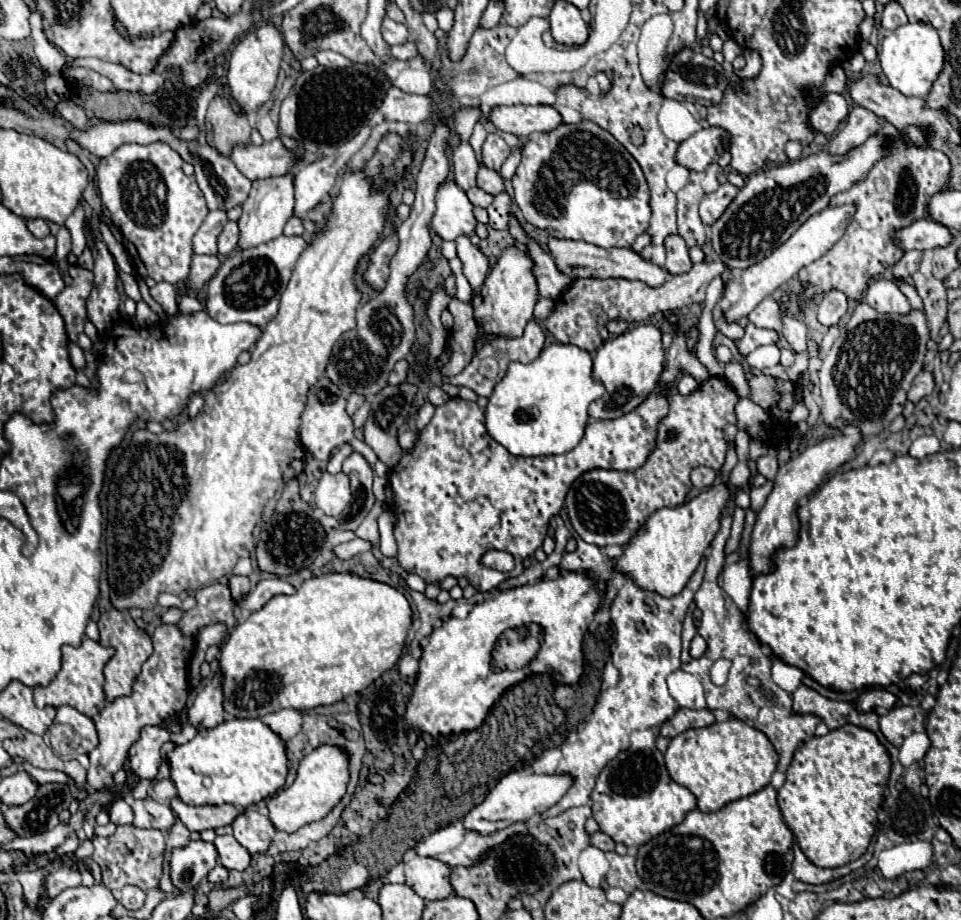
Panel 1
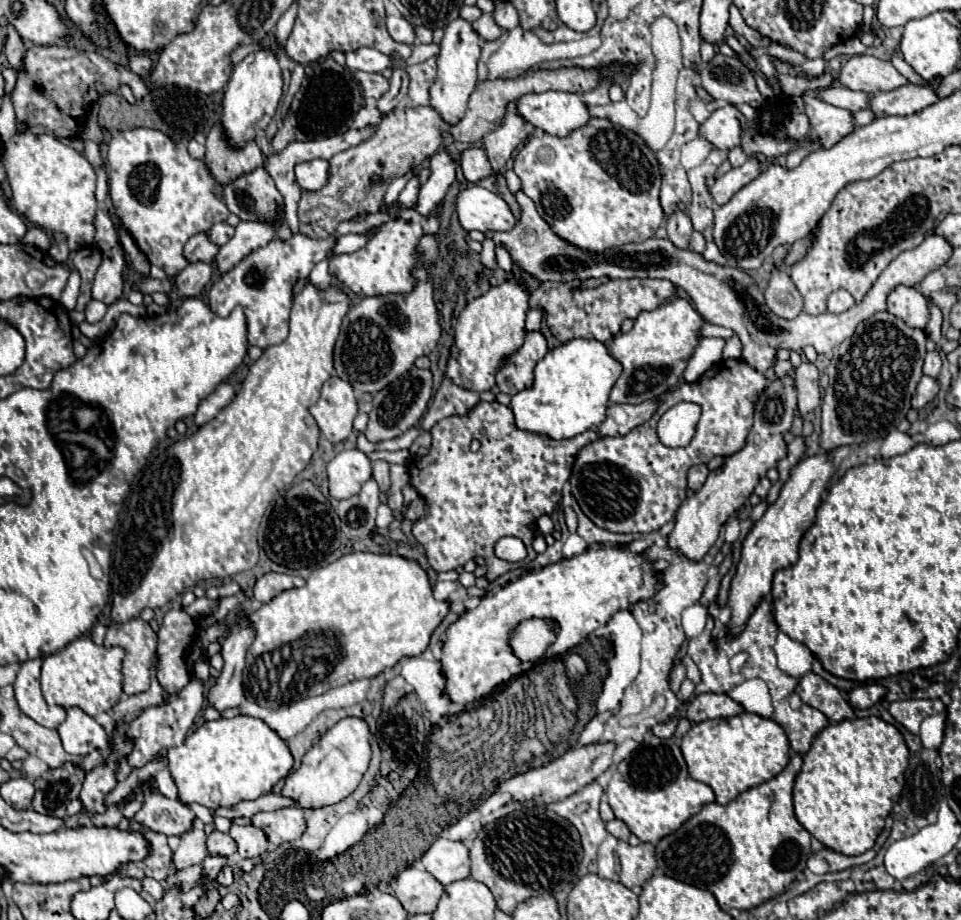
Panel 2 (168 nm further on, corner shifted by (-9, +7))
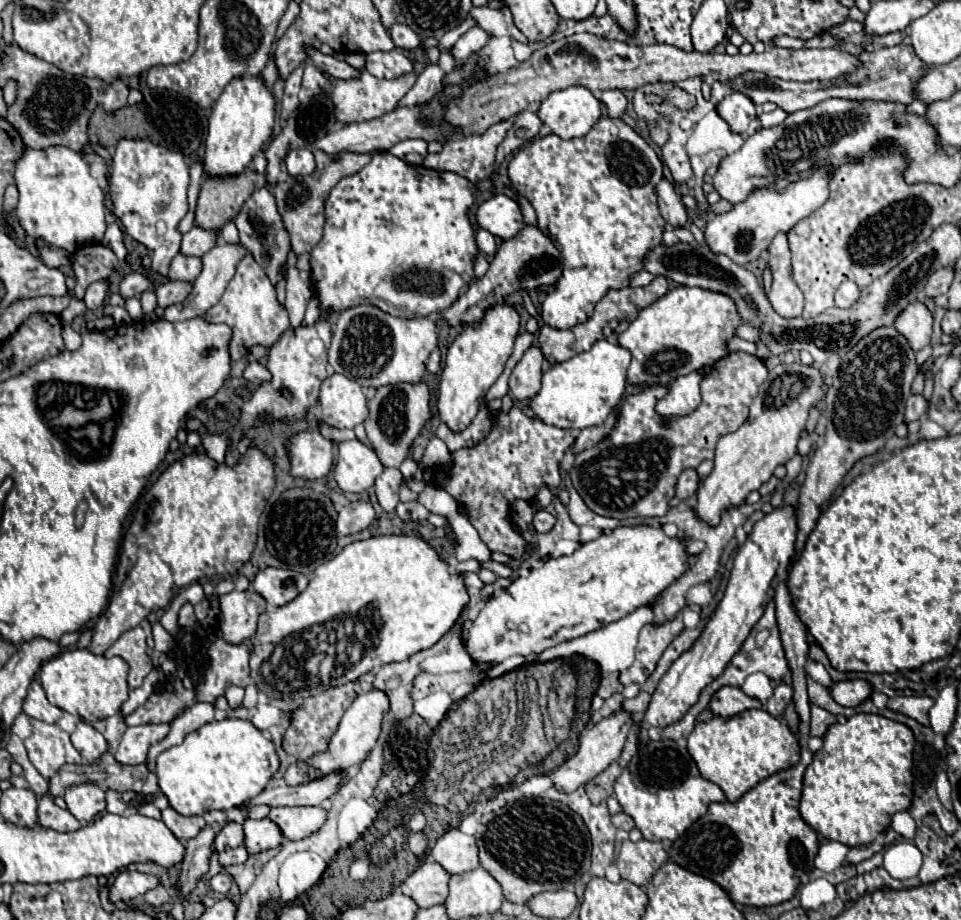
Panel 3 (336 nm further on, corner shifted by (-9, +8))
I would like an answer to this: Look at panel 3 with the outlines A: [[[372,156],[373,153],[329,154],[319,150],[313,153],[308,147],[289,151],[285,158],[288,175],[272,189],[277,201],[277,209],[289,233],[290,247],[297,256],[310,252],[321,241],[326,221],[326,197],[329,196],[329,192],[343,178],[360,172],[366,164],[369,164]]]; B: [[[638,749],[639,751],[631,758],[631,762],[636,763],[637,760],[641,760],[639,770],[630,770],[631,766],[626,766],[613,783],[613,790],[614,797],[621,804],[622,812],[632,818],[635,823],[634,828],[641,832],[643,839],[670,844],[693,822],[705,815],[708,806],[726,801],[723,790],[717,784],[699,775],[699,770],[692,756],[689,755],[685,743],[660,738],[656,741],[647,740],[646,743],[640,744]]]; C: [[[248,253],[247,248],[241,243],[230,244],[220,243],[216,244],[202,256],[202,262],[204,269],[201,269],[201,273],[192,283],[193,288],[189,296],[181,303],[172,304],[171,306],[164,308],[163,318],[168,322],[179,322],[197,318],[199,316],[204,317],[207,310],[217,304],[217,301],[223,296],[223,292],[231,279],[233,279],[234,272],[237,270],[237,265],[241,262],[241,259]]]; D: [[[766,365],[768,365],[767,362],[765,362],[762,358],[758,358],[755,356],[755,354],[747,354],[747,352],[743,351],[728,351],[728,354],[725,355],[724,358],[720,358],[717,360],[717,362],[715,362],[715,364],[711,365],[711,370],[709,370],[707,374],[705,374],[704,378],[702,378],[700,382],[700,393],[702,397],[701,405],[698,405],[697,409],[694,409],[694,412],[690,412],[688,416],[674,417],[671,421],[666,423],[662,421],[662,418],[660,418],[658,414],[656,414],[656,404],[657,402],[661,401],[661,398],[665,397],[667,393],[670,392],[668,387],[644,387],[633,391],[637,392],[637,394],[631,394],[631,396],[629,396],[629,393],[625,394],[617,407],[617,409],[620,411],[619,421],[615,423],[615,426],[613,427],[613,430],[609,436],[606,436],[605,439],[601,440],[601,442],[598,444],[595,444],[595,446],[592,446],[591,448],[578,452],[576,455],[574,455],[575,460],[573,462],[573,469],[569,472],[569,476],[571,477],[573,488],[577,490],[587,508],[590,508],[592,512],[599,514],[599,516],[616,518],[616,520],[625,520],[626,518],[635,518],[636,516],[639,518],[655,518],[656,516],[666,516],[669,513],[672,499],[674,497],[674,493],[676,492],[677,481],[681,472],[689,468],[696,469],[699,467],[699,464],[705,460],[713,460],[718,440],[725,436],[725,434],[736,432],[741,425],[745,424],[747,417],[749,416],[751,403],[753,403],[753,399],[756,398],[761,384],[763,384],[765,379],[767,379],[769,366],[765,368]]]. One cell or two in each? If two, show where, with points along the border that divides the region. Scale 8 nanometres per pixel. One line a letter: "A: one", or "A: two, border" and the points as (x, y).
A: two, border (314, 153), (315, 166), (311, 173), (308, 175), (288, 175)
B: one
C: one
D: one

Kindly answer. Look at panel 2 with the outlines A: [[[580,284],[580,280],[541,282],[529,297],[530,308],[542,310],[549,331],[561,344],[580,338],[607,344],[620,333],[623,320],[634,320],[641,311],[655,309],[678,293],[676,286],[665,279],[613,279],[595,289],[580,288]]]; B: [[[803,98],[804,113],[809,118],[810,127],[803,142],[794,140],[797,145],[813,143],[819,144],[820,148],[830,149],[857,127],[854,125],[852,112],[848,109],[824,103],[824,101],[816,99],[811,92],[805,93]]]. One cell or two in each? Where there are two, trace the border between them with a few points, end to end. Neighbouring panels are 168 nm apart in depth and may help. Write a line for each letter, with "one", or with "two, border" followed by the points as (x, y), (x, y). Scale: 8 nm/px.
A: one
B: one

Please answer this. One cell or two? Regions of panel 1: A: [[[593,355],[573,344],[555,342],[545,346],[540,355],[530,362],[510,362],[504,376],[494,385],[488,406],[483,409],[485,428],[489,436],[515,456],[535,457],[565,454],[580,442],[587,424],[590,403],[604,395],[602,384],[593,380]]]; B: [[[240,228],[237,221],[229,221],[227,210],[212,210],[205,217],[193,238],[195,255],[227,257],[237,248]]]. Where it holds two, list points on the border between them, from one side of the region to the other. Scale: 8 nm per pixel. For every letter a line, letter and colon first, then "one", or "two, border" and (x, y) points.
A: one
B: two, border (229, 221), (217, 238), (216, 247), (219, 254)

